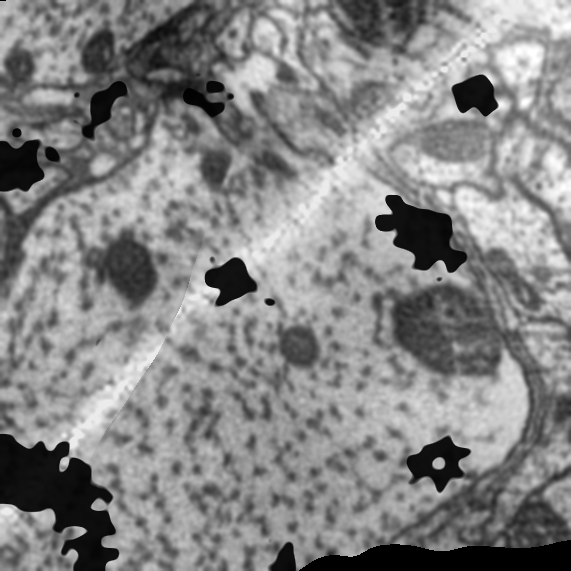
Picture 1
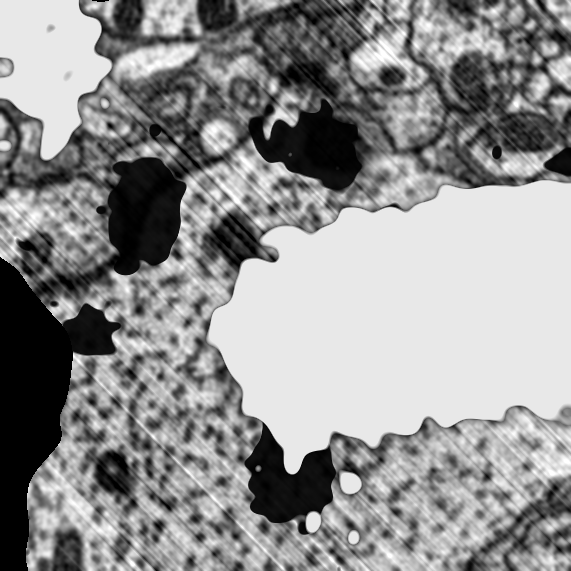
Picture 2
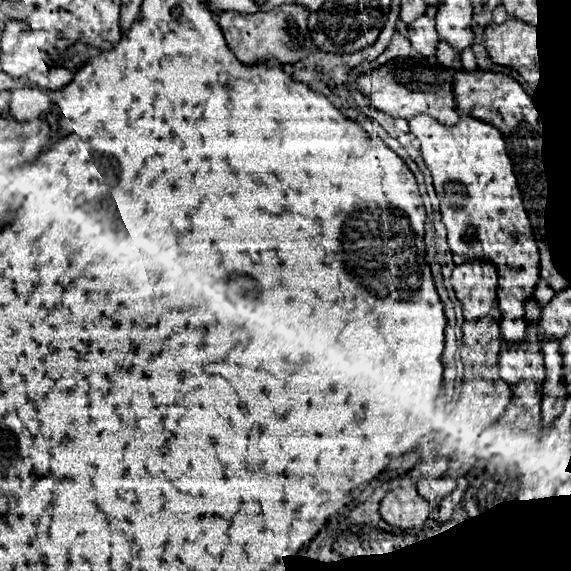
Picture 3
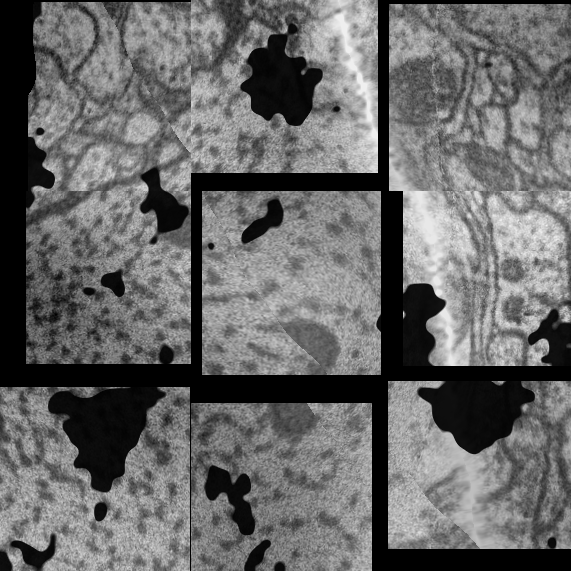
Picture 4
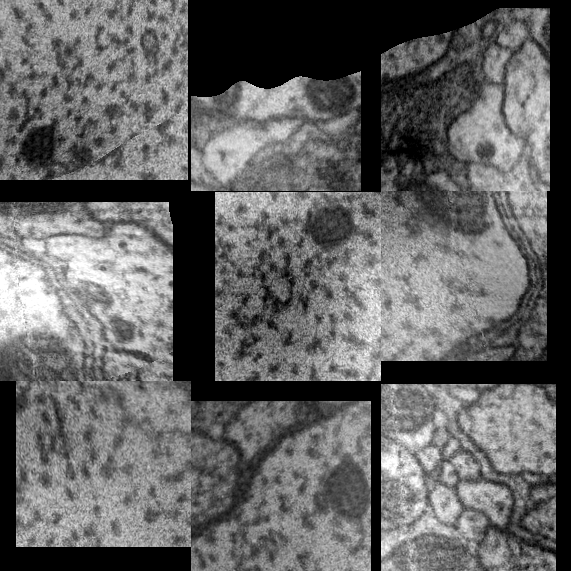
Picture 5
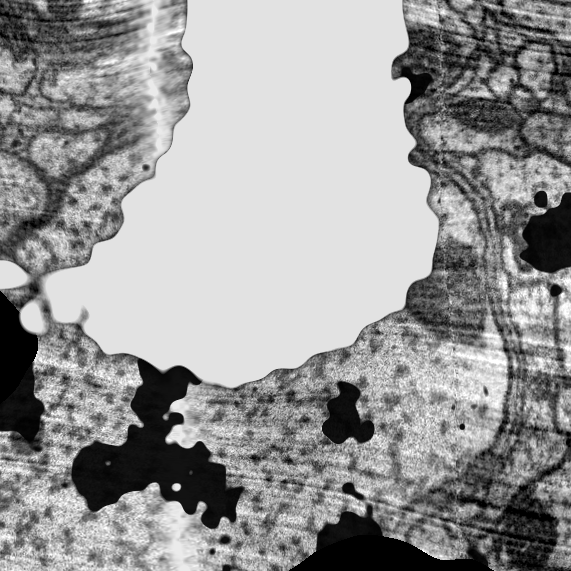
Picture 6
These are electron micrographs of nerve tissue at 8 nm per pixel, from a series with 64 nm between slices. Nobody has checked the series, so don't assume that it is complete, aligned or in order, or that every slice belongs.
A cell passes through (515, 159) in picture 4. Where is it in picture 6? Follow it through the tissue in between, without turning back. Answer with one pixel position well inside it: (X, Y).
(520, 99)

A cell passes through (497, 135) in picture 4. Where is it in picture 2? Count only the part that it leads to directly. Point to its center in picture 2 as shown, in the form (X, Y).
(538, 86)

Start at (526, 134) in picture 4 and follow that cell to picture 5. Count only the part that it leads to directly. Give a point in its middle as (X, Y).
(495, 499)

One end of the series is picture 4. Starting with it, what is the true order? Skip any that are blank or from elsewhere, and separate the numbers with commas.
4, 3, 6, 1, 2, 5

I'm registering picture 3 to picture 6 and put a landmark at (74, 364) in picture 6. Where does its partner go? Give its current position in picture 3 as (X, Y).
(33, 360)

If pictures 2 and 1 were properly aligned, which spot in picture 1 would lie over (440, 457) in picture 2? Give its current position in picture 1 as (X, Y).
(356, 442)

